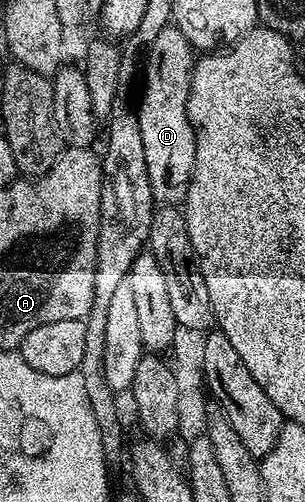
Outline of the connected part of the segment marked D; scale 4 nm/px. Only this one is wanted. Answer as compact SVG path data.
M175 24L164 26L150 46L156 50L184 50L181 54L147 55L147 65L142 70L144 91L140 94L140 106L138 104L135 111L138 127L141 128L146 172L149 173L155 201L179 207L188 196L196 151L196 131L188 119L188 80L194 54L189 49L186 36Z

